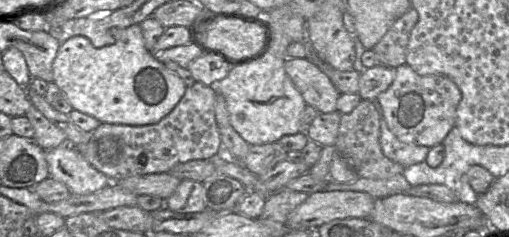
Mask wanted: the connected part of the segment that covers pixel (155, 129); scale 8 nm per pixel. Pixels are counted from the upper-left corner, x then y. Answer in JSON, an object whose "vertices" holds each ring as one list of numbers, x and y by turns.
{"vertices":[[195,82,192,86,186,88,177,105,158,123,144,126,101,123,91,132,90,140,85,145,76,146,76,149,95,169,106,175,111,182,130,176,168,173,177,164,220,156,222,143,215,118,215,100,216,90,214,87]]}

